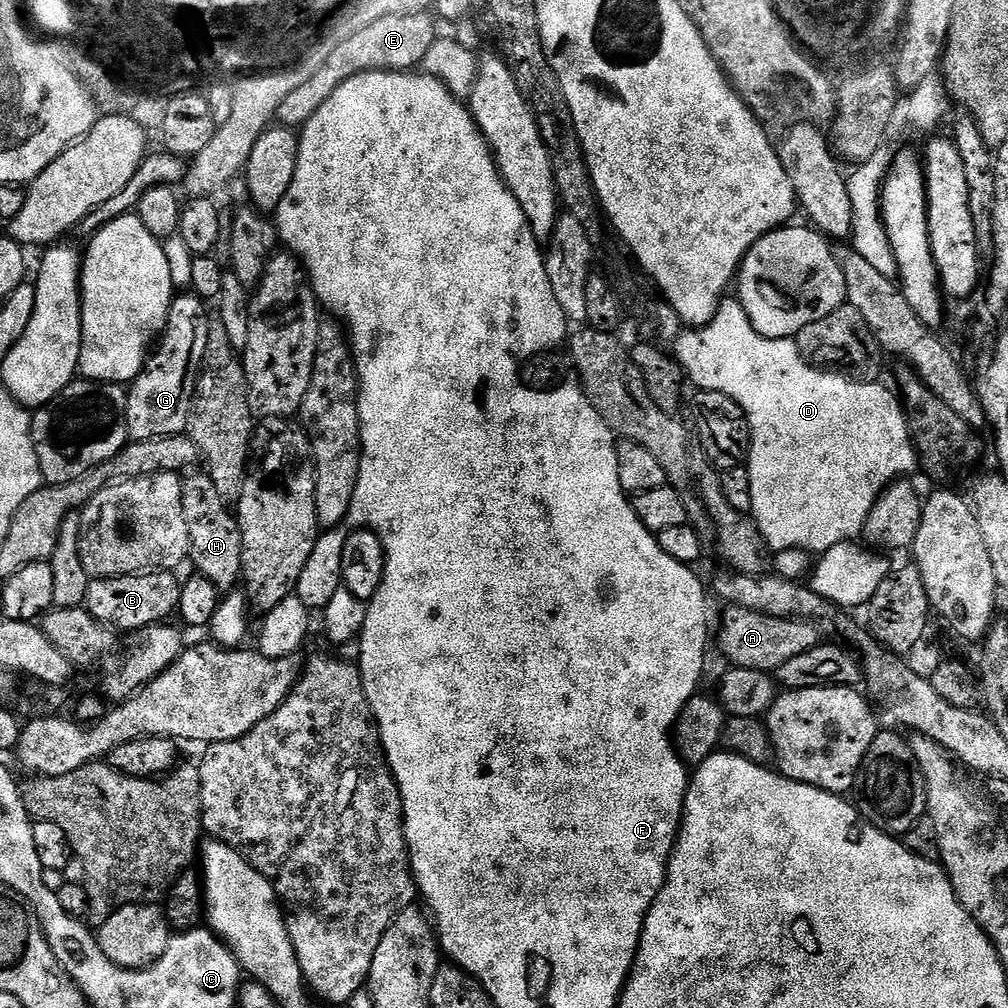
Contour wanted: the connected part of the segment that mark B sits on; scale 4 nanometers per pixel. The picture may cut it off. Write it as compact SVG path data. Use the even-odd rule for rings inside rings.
M148 570L143 574L130 576L101 576L89 579L88 589L83 607L98 622L107 624L113 630L121 633L135 634L141 628L159 624L169 619L168 615L175 613L180 607L179 579L175 580L168 570Z

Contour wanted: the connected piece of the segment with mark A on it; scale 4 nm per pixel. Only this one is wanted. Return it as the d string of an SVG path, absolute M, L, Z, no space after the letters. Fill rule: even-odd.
M734 608L723 609L724 617L720 620L720 648L729 661L729 665L738 668L749 668L769 674L775 673L782 662L790 662L790 658L798 658L798 654L806 654L814 645L821 643L822 636L815 623L803 618L787 620L774 618L766 614L758 614L754 610Z

